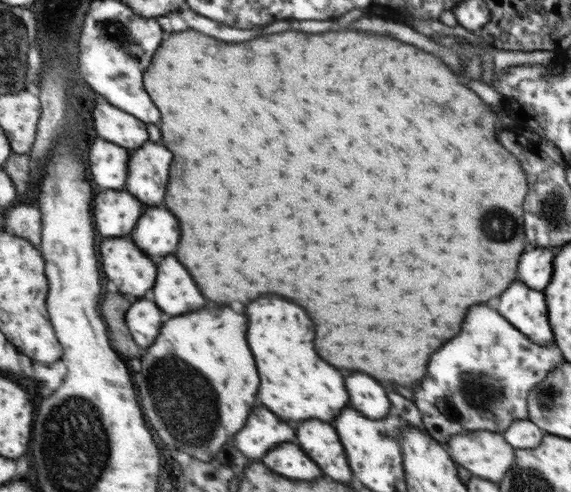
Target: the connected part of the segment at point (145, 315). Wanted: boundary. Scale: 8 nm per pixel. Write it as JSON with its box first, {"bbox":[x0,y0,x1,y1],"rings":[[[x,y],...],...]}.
{"bbox":[127,300,163,350],"rings":[[[141,300],[130,308],[127,315],[128,324],[143,350],[158,342],[159,331],[163,318],[161,310],[151,300]]]}

